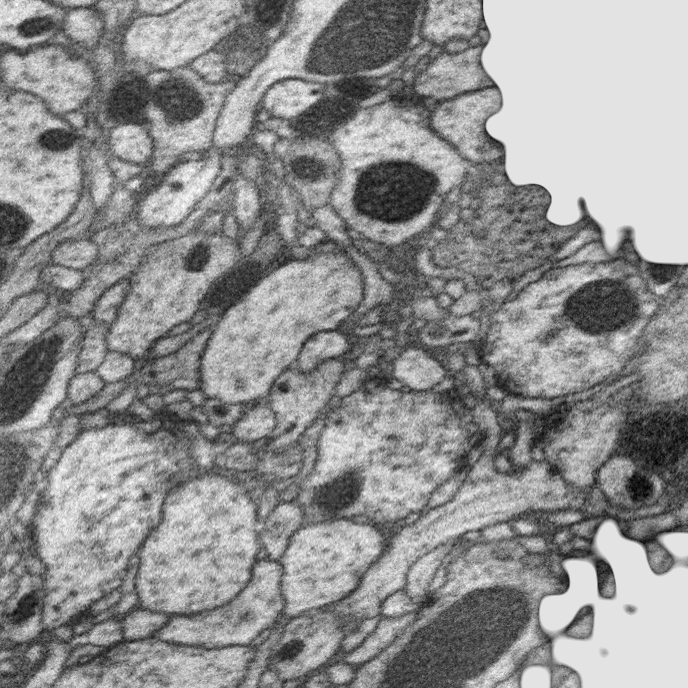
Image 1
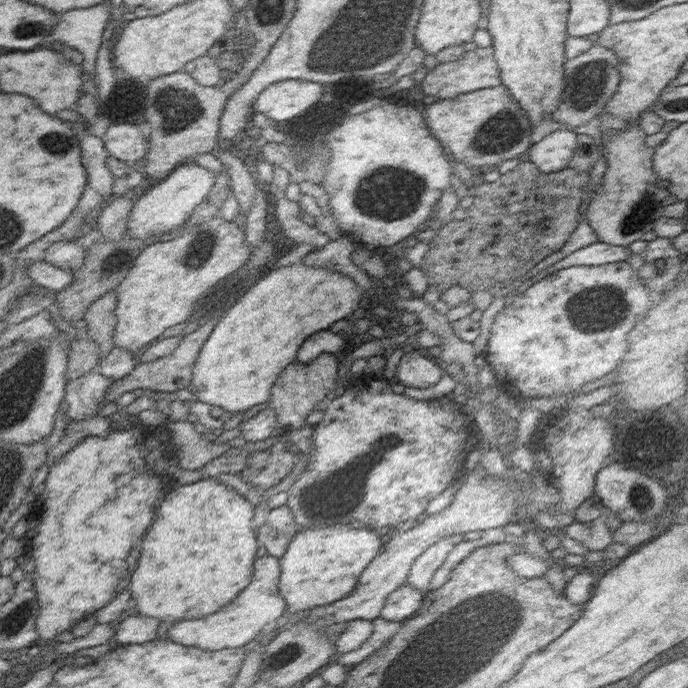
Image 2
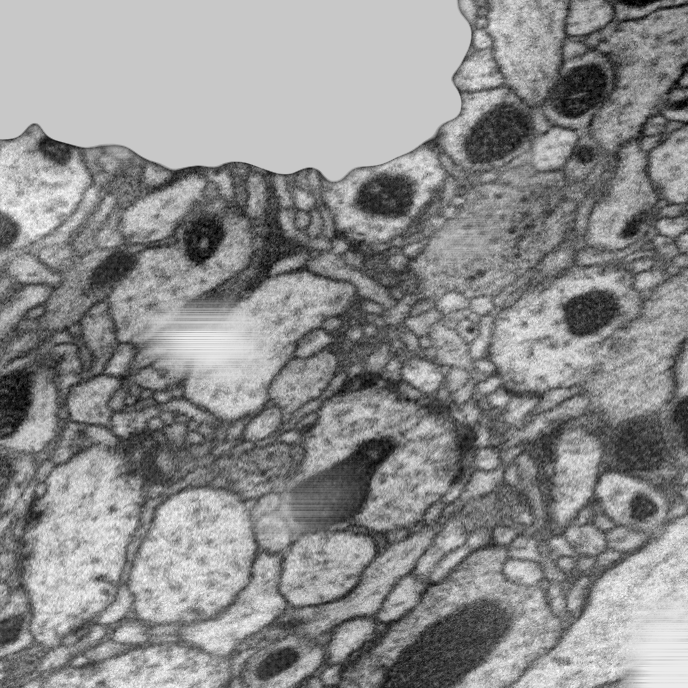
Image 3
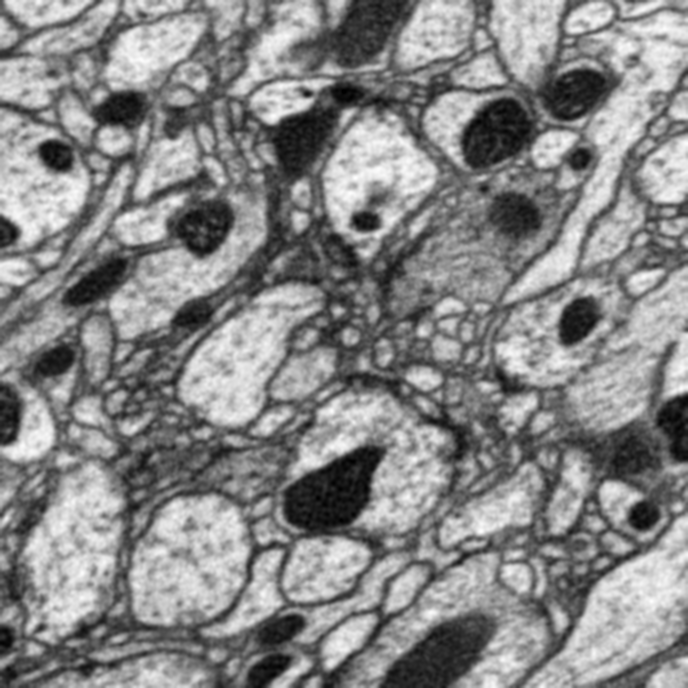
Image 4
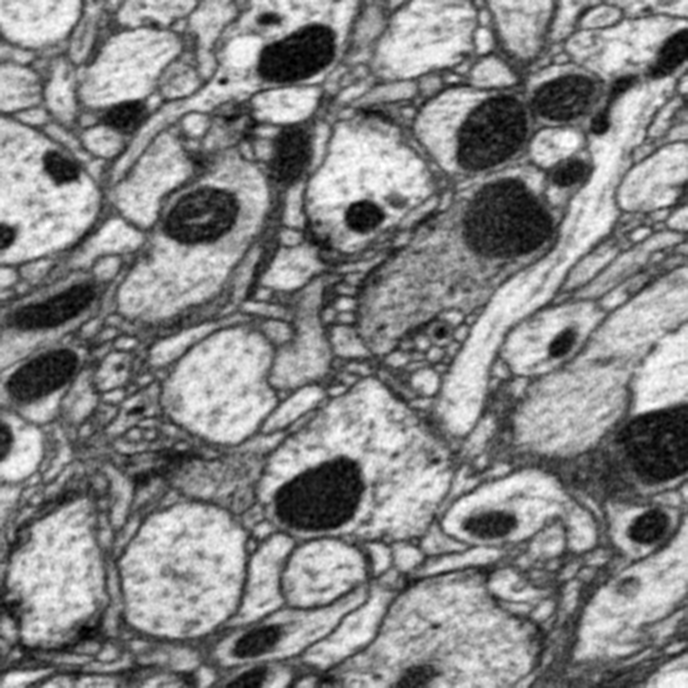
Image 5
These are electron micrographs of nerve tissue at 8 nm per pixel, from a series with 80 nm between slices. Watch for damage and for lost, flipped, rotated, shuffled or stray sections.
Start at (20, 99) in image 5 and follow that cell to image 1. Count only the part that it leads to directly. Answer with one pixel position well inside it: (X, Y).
(52, 72)

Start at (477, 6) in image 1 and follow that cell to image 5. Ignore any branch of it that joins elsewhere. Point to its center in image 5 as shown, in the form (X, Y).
(434, 32)

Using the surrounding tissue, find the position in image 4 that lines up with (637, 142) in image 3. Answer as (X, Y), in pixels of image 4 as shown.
(637, 142)

